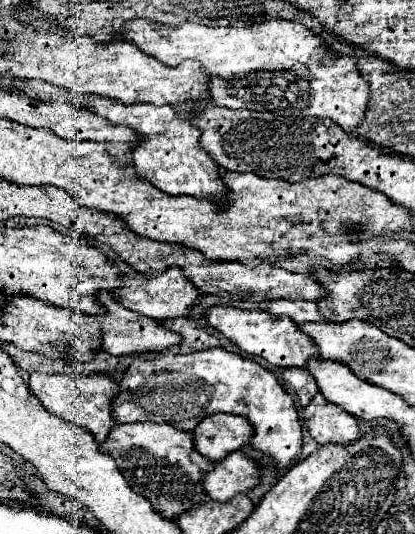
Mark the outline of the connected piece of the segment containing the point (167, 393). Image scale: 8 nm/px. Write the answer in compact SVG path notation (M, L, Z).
M222 347L188 355L162 353L154 359L134 359L118 381L118 393L110 403L116 423L152 421L168 423L182 431L192 431L204 417L214 413L242 415L254 429L250 447L274 461L276 475L302 453L302 425L292 397L268 369Z

